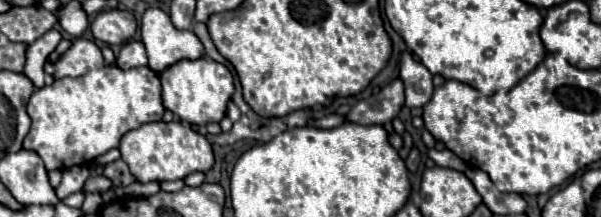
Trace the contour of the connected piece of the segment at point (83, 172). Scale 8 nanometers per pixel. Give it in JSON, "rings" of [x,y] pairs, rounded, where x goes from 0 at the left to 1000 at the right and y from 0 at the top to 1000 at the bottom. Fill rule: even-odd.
{"rings":[[[120,765],[116,783],[106,783],[103,793],[103,839],[93,866],[97,922],[106,922],[110,903],[136,876],[136,857],[140,857],[140,839],[143,839],[146,811],[150,811],[150,793],[146,793],[143,765]]]}

